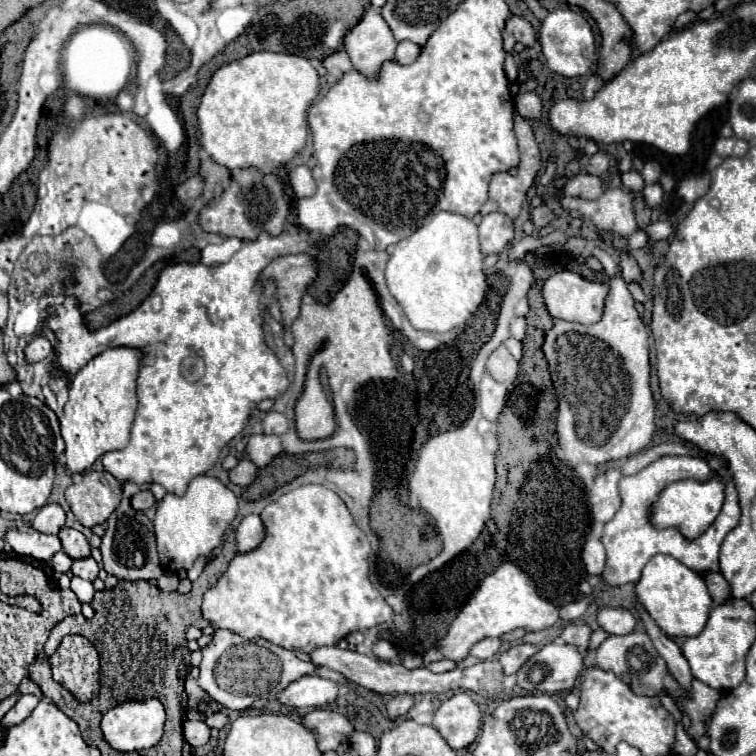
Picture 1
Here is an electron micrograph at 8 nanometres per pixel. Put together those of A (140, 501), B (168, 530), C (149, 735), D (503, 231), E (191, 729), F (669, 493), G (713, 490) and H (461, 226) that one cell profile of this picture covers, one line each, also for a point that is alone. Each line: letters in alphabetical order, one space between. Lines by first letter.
A
B
C
D
E
F G
H

